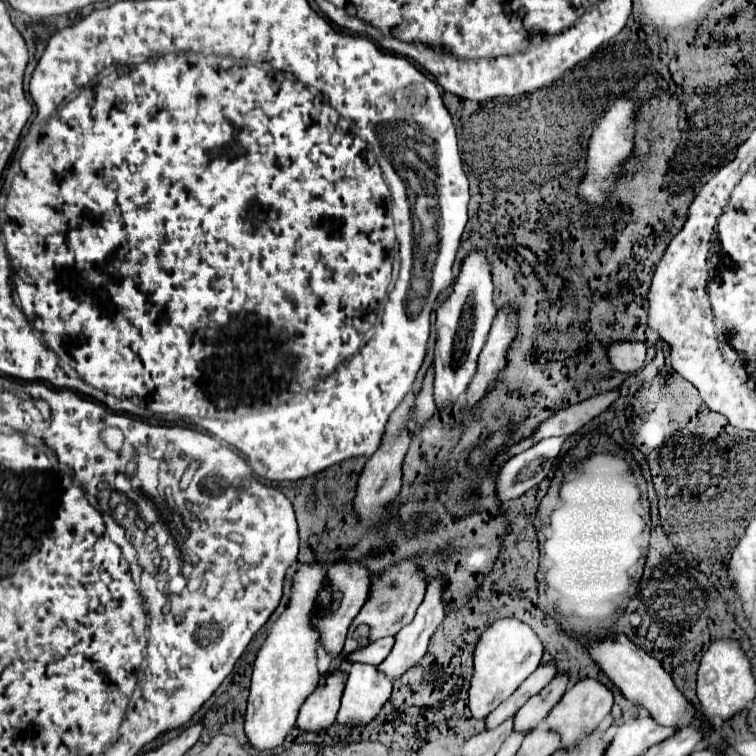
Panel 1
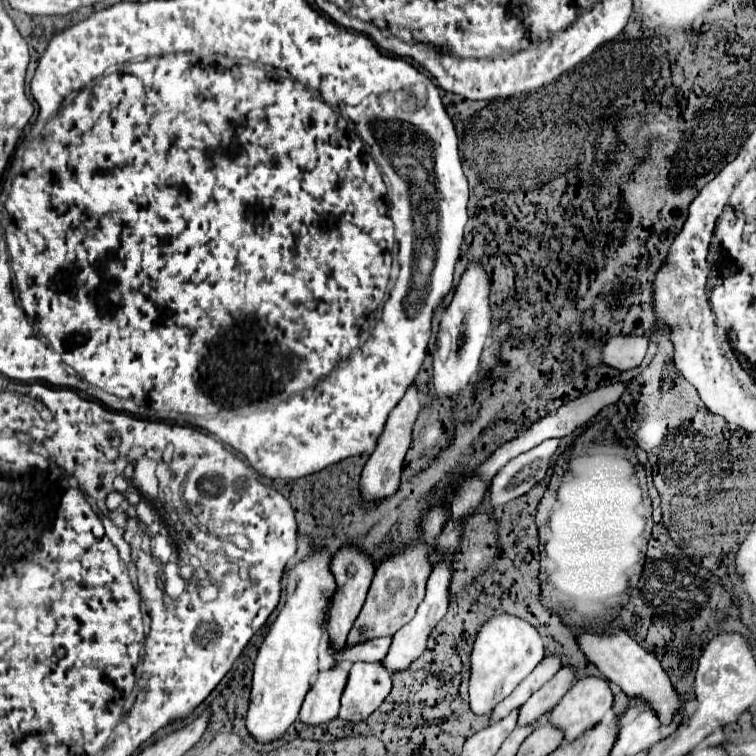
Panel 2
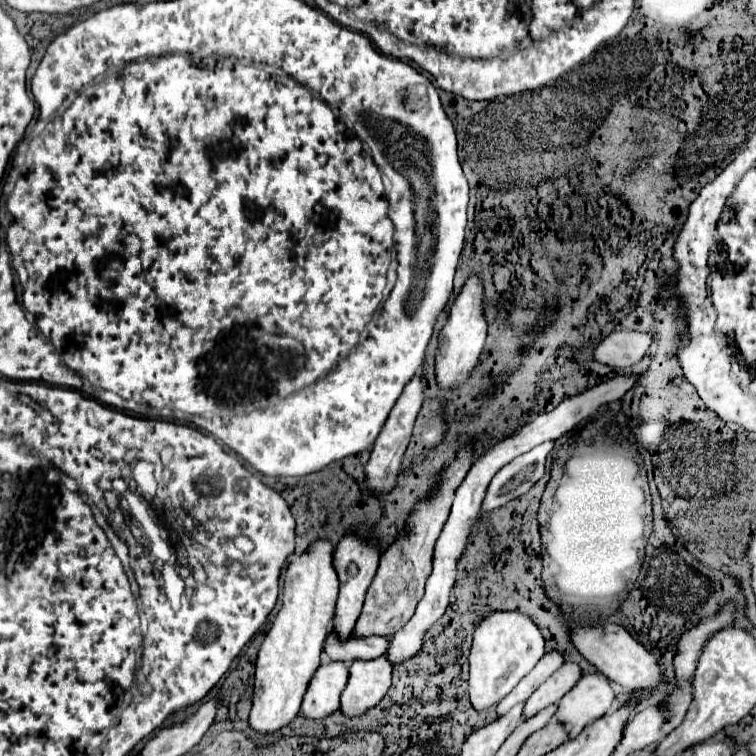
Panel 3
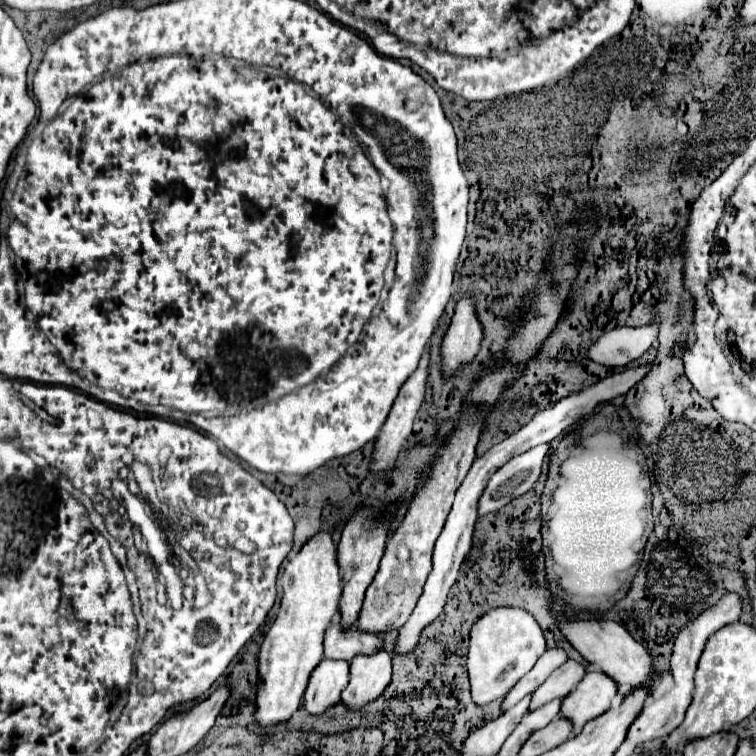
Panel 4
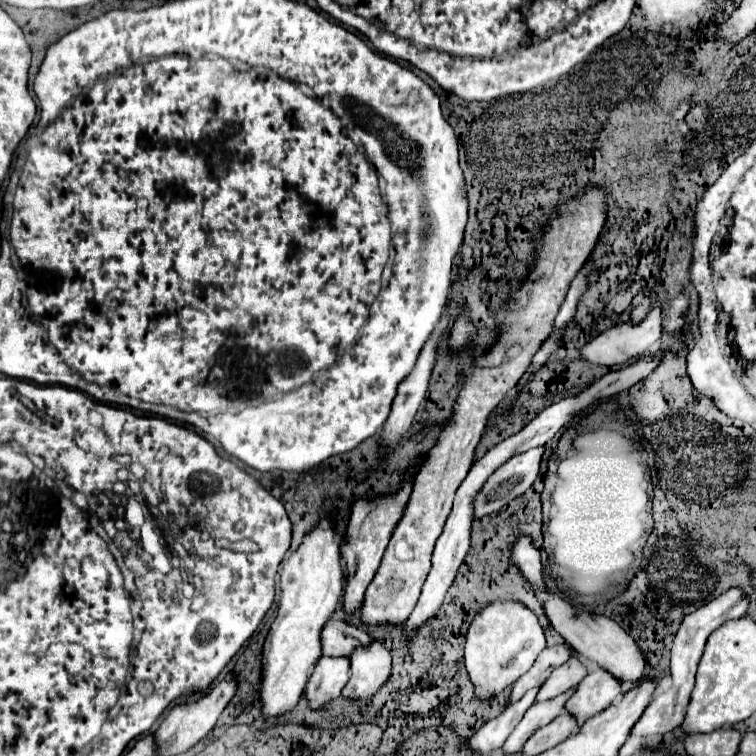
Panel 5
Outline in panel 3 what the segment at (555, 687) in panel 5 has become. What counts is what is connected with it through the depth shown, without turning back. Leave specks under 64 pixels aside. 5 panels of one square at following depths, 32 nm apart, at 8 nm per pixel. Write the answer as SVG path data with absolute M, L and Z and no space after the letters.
M576 662L562 664L526 702L526 710L522 718L532 716L532 712L540 712L540 708L546 708L548 704L560 702L564 694L568 694L576 682L582 678L582 668Z

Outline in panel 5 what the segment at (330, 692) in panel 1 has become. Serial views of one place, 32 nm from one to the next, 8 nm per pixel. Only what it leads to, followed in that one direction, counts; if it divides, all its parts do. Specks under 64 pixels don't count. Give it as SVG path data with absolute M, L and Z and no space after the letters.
M320 656L306 688L310 706L320 708L328 700L340 696L348 678L350 678L348 656L336 656L336 658Z

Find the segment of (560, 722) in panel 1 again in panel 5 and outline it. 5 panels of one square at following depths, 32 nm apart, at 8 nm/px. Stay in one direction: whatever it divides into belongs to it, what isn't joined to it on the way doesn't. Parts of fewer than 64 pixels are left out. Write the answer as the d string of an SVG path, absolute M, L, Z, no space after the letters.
M594 668L576 688L574 696L568 700L566 710L572 712L572 716L578 718L578 726L594 716L596 712L602 712L612 704L614 698L622 694L622 682L614 678L604 668Z

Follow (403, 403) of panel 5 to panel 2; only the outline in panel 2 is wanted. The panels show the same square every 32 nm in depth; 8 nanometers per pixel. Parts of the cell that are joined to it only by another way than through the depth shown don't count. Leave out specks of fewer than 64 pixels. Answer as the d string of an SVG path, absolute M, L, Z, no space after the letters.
M412 384L406 394L402 396L400 404L396 404L396 408L390 412L384 432L380 434L380 440L374 448L374 452L370 454L370 460L366 462L364 470L362 470L362 482L360 482L360 492L362 492L362 500L364 502L372 502L372 500L380 500L380 498L388 498L398 490L400 484L400 470L402 470L402 460L404 454L410 446L410 436L412 436L412 426L414 420L420 412L420 392L418 386Z

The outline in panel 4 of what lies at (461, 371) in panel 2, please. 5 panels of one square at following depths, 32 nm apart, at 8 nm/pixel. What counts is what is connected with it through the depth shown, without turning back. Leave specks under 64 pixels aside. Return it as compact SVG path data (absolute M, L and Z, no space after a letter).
M464 296L454 310L442 340L442 374L450 378L458 368L470 364L482 342L482 326L474 312L474 300Z

